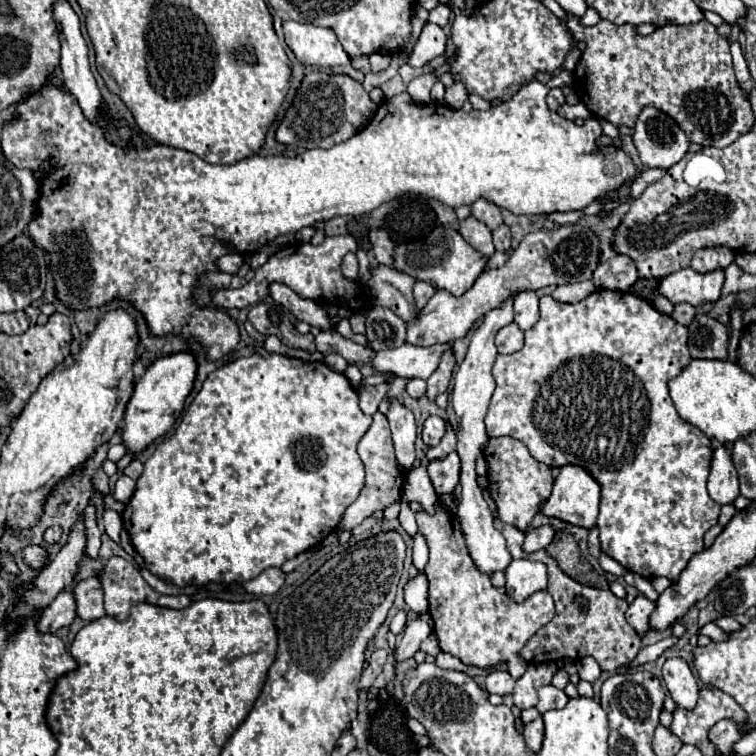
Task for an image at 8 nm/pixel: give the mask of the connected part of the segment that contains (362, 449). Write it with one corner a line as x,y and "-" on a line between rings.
374,413
372,415
372,425
364,433
362,441
358,443
358,455
360,455
360,459
364,463
366,483
364,483
362,493
358,495
358,499
346,509
346,531
349,532
375,511
384,511
388,505
400,501
402,487
404,487
404,473
400,471
400,467
396,463
394,445
392,445
392,437
390,437
390,427
388,427
386,415
382,415
382,413

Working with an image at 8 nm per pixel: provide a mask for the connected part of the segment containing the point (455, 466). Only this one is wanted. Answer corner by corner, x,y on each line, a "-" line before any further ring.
450,453
442,459
430,459
428,461
428,477
434,485
434,491
438,495
452,493
458,477
460,477
460,457
458,453

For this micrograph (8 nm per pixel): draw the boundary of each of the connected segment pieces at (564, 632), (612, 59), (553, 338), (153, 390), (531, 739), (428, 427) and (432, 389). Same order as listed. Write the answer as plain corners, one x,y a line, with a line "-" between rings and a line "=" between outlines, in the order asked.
496,517
494,527
504,535
506,543
508,543
508,551
512,557
536,559
536,561
546,563
546,567
548,567
548,591
556,603
556,617
548,625
538,629
538,633
522,647
520,657
524,661
546,663
546,661
566,659
566,657
576,659
576,657
592,655
598,661
602,671
614,673
616,669
628,665
638,655
640,637
628,625
628,621
624,617
624,609
622,609
622,607
628,607
626,599
616,597
610,589
596,589
596,587
580,585
578,581
570,579
566,573
562,573
560,567
556,565
556,561
546,551
526,555
522,551
524,533
520,529
516,529
514,525
508,525
=
566,13
566,25
578,41
586,43
574,69
572,87
592,115
614,125
632,127
638,113
646,105
652,105
670,115
688,139
702,147
728,147
752,129
754,113
746,93
740,91
736,83
728,39
720,37
716,27
708,21
698,21
694,25
662,25
650,35
638,35
634,25
614,25
604,19
594,27
586,27
580,23
580,17
570,13
=
598,289
592,295
588,295
584,301
578,303
560,303
552,299
550,295
544,295
539,300
540,318
538,323
526,331
526,341
524,347
512,355
498,355
496,363
492,367
494,379
496,379
496,389
488,405
488,413
484,417
486,433
488,437
500,437
500,435
510,435
514,439
520,439
530,455
546,463
548,467
564,467
564,465
578,465
586,469
602,487
602,507
598,513
598,529
600,529
600,541
602,541
602,551
616,559
624,569
634,571
642,575
644,579
654,579
658,575
668,577
670,581
676,581
682,569
688,565
694,553
704,549
702,537
704,533
718,523
718,513
720,505
714,503
706,491
706,479
710,473
710,461
712,461
712,447
710,439
698,429
692,427
688,421
684,421
668,393
668,381
674,379
682,369
692,361
688,353
688,329
684,325
678,325
672,317
656,311
648,301
632,295
632,293
622,293
622,291
610,291
610,289
=
176,353
170,357
156,359
136,383
134,393
126,405
124,425
122,425
122,445
130,455
138,455
150,443
166,435
184,409
184,401
192,391
196,379
196,359
190,353
=
534,719
530,721
523,730
523,737
526,747
530,751
540,751
544,739
543,719
=
432,415
424,421
424,427
422,427
422,441
426,447
434,447
440,443
442,435
446,431
446,421
440,419
438,415
=
446,351
438,369
430,375
428,379
428,389
426,389
426,397
428,399
436,399
438,393
444,393
448,389
448,383
450,383
450,377
452,377
452,369
454,369
454,355
452,351

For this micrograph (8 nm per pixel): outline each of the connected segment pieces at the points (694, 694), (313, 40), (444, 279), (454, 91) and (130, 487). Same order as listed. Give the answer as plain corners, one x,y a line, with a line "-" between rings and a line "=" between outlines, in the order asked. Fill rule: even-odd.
672,657
666,659
662,667
662,679
666,683
666,689
674,697
676,705
684,709
692,709
698,699
698,683
696,677
682,657
=
286,21
282,27
286,45
302,65
338,67
350,63
348,53
342,49
332,29
296,21
=
434,227
428,237
420,241
406,241
394,247
394,269
414,277
416,281
426,281
436,289
446,289
454,297
460,297
476,277
484,271
486,259
472,249
456,229
450,227
=
454,83
450,89
446,89
446,95
444,95
444,103
452,109
460,109
464,105
464,101
468,99
468,91
462,83
=
120,477
118,481
116,481
116,489
114,489
114,499
116,501
120,501
120,503
124,503
126,505
126,501
130,501
130,497
132,497
132,493
134,493
134,487
136,487
136,481
134,479
130,479
130,477

